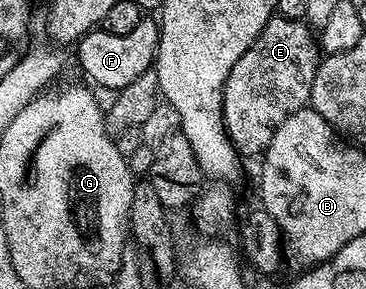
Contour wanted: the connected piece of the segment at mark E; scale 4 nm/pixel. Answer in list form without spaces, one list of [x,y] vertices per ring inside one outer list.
[[[275,16],[266,21],[260,36],[232,64],[232,72],[228,72],[228,80],[222,89],[222,119],[224,128],[232,140],[232,144],[238,150],[239,155],[255,154],[261,156],[265,154],[268,144],[272,144],[272,136],[276,136],[276,128],[292,116],[292,112],[303,109],[310,101],[312,92],[312,80],[318,71],[320,61],[320,42],[312,35],[311,27],[305,21],[297,18],[284,18]]]

